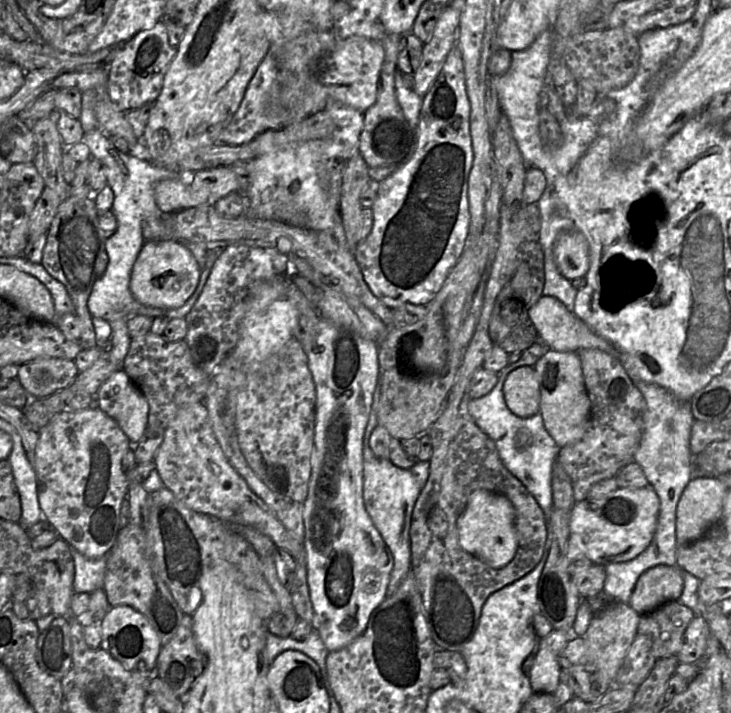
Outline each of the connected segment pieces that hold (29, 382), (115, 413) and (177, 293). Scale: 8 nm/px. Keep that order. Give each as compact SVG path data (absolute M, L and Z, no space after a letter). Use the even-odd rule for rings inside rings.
M37 358L19 366L17 379L31 398L46 398L67 388L78 376L73 360Z
M119 369L101 385L96 394L98 408L118 423L133 445L137 444L147 428L149 414L149 404L142 391L123 369Z
M177 240L145 241L133 265L130 291L142 305L175 309L183 306L195 292L201 269L193 253Z

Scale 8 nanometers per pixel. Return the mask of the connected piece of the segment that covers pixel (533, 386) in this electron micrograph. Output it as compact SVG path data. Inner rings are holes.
M522 366L510 372L503 386L509 410L521 418L539 413L540 386L534 366Z

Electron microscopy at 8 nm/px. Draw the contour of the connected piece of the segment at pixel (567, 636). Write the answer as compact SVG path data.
M554 630L547 637L539 639L533 666L528 674L533 693L554 693L562 681L560 653L577 634L574 631Z

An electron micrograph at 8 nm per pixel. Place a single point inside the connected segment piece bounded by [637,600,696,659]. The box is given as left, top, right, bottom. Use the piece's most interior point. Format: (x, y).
(665, 625)

